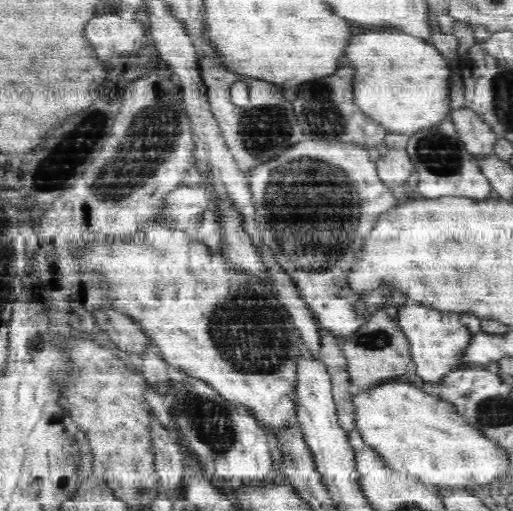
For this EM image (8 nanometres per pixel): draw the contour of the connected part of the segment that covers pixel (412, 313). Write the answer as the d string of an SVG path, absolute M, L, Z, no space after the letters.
M420 300L407 301L398 309L397 321L408 336L412 357L416 364L416 374L426 382L444 383L449 372L463 366L464 352L472 343L475 334L461 323L458 312L440 311Z

